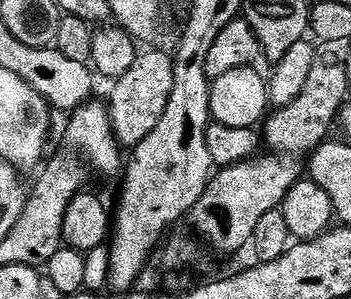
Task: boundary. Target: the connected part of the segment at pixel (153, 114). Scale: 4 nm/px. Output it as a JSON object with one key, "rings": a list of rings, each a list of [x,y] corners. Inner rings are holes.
{"rings":[[[141,51],[136,57],[134,66],[126,70],[119,80],[111,85],[112,100],[110,111],[112,113],[112,129],[116,140],[128,150],[135,150],[139,144],[162,122],[162,114],[166,114],[166,102],[174,90],[174,64],[175,59],[164,52]]]}

